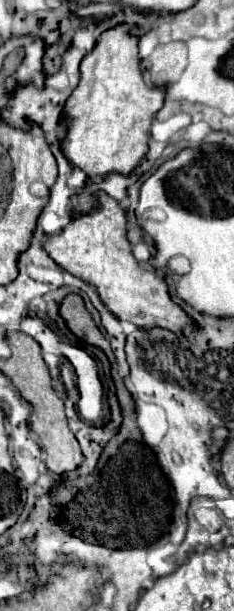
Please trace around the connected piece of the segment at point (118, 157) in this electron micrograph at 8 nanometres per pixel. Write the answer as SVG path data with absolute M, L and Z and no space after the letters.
M119 23L101 33L97 45L83 57L81 61L81 81L67 99L65 113L69 117L69 133L63 141L65 157L75 165L81 167L87 177L107 175L107 173L123 173L129 175L143 155L147 153L147 135L155 113L161 109L165 99L165 87L151 85L143 79L141 59L139 59L139 35L133 33L137 25Z

